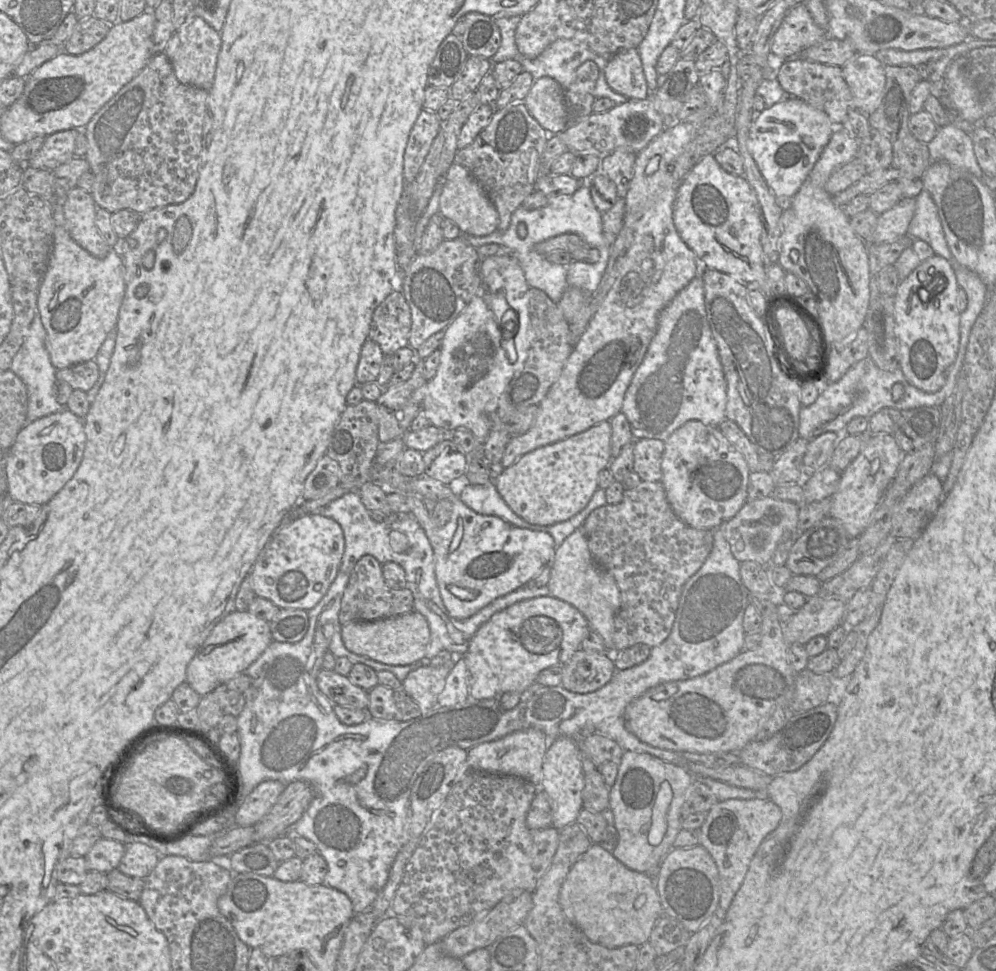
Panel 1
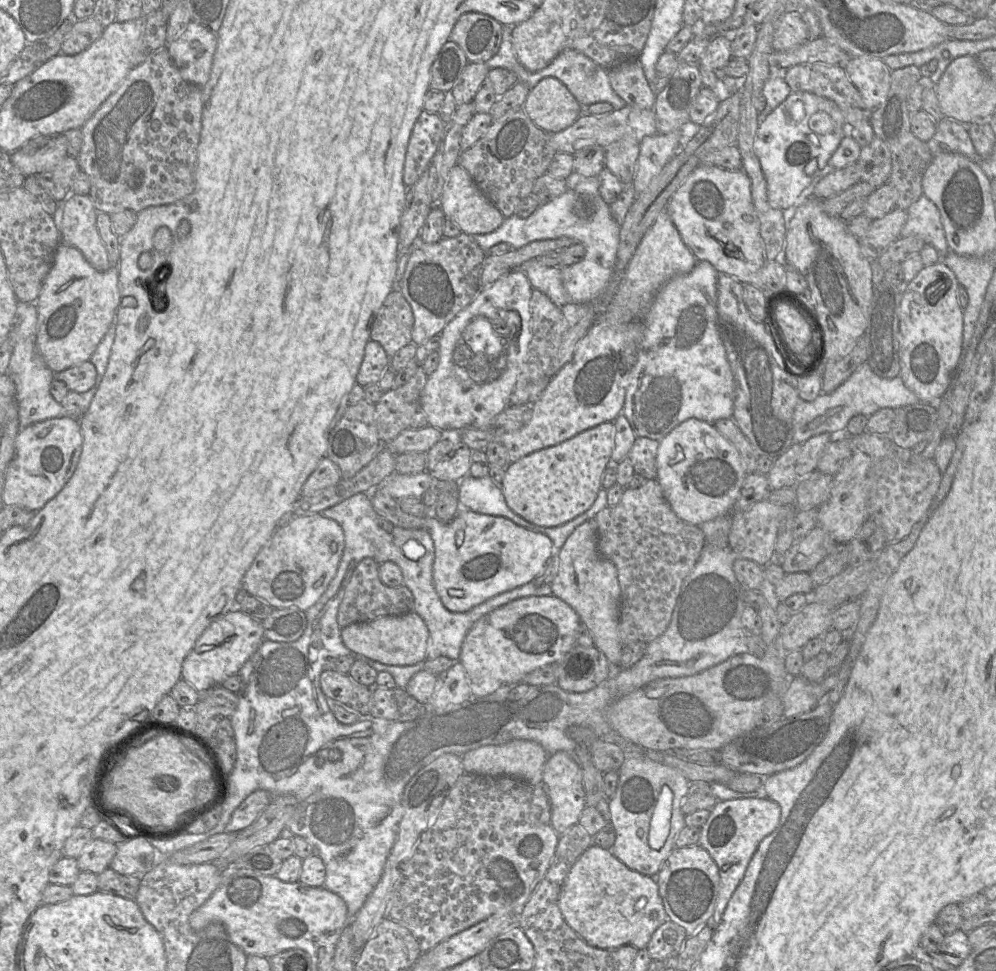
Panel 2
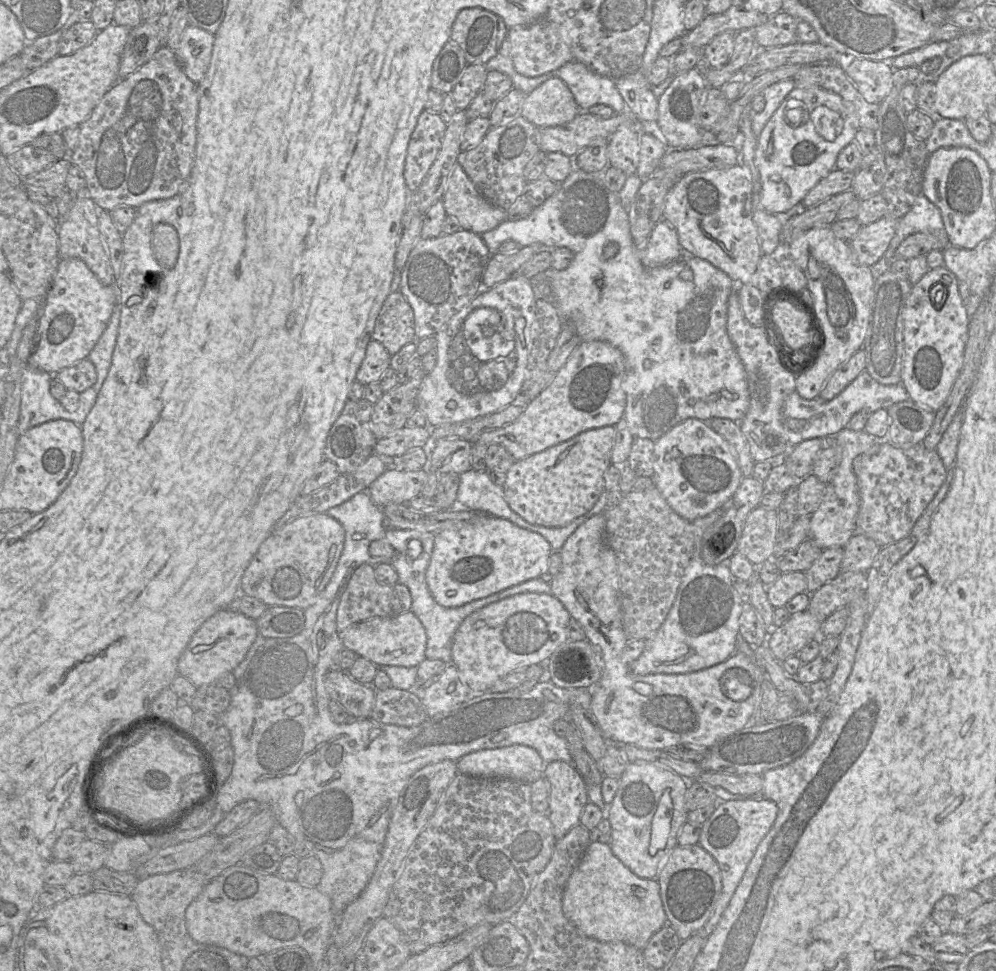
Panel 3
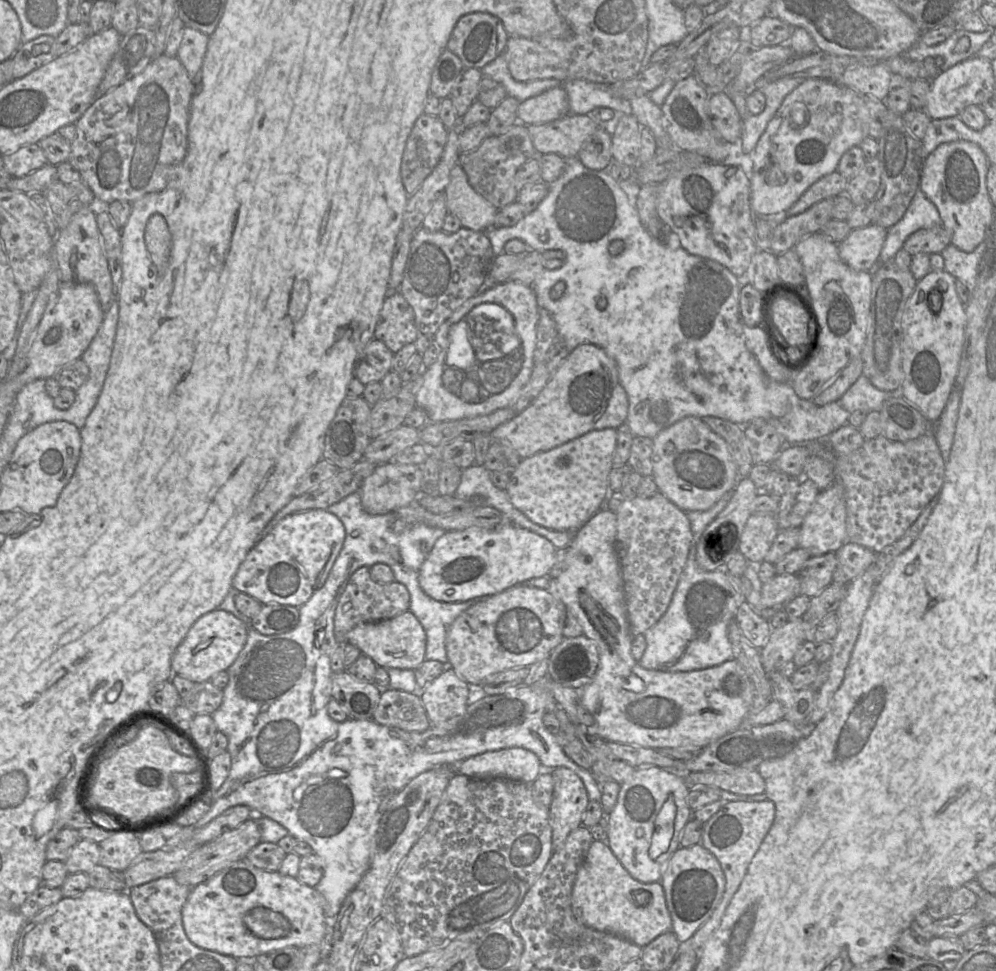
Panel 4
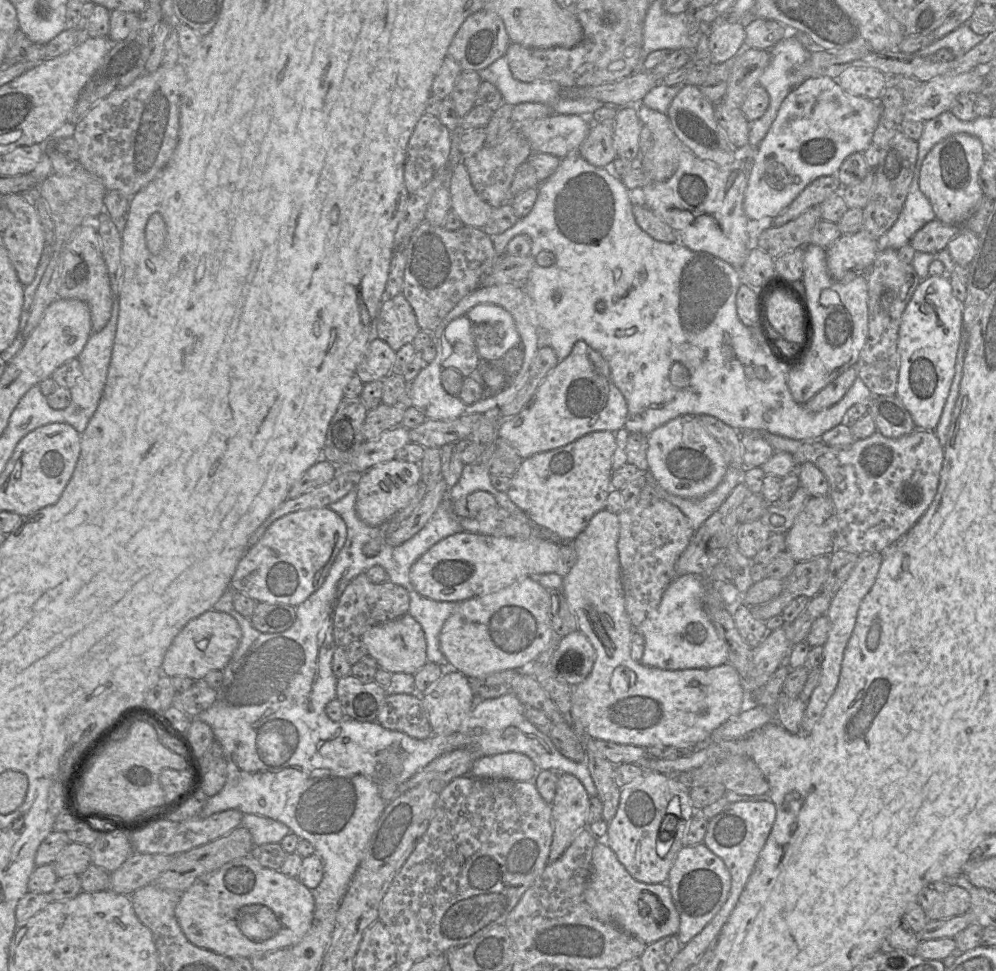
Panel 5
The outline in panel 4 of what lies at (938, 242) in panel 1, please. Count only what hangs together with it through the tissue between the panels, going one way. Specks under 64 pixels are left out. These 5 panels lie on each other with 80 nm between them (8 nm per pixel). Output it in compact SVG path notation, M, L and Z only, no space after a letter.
M919 188L904 216L887 229L886 239L880 253L880 263L893 261L906 239L916 231L942 225L937 208Z

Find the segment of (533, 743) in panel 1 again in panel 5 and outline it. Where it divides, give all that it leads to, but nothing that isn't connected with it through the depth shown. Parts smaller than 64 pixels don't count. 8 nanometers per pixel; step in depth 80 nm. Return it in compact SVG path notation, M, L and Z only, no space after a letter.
M505 752L496 755L483 755L477 758L470 774L481 779L511 779L531 781L539 769L526 755L518 752Z

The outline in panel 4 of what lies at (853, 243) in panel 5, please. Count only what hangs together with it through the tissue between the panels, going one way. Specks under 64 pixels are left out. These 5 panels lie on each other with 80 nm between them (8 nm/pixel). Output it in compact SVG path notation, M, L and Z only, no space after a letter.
M870 224L862 228L853 229L843 241L838 243L839 256L850 268L859 271L870 271L872 275L875 265L880 262L880 253L886 235L887 229L877 224Z

